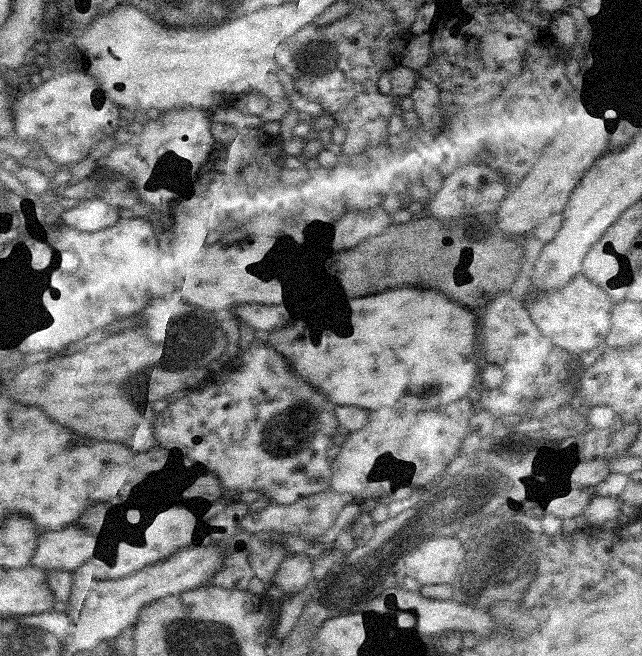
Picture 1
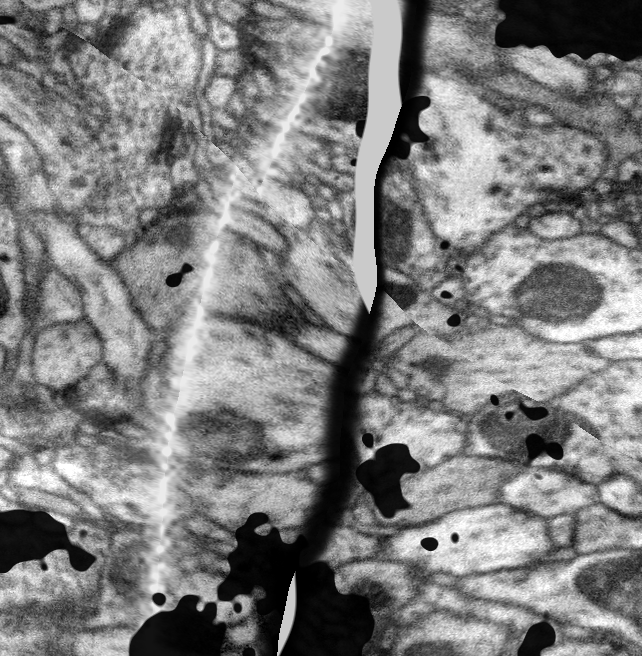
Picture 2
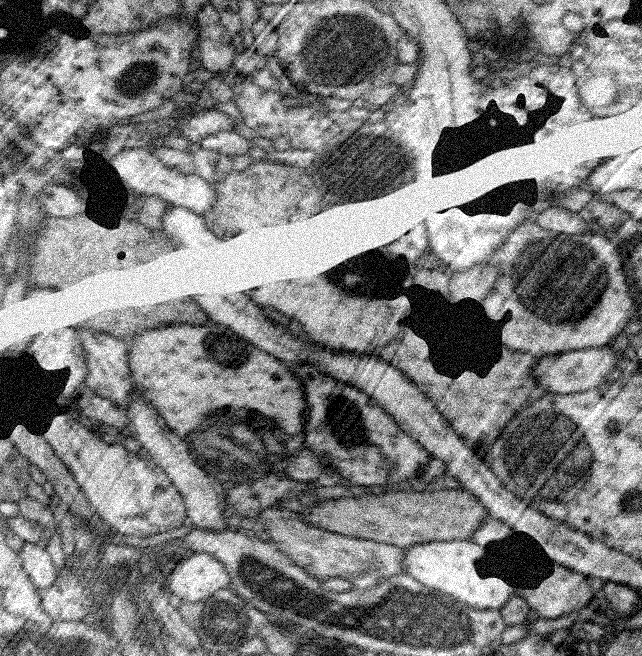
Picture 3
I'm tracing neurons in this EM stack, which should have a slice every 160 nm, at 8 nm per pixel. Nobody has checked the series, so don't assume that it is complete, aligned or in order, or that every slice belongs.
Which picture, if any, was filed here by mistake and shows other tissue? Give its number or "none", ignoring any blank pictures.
none

